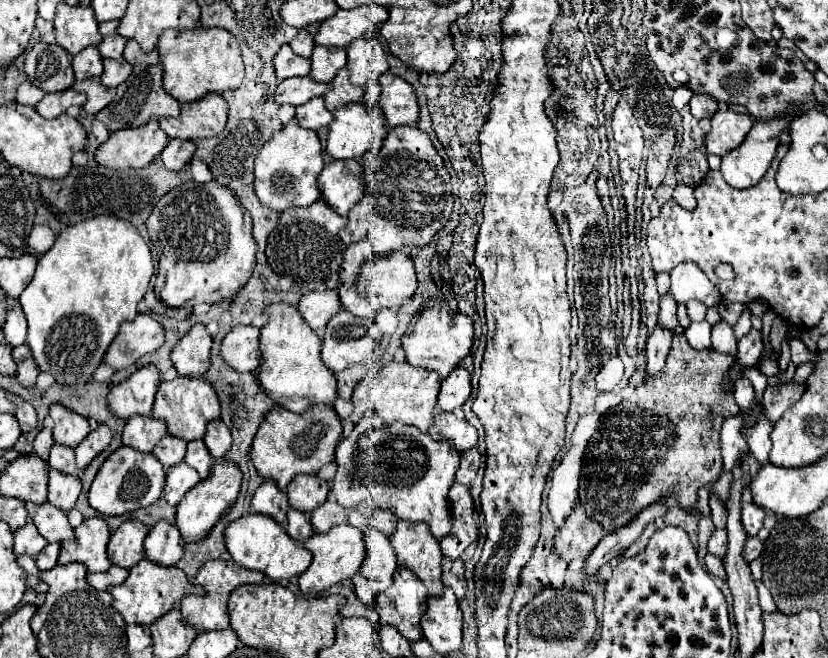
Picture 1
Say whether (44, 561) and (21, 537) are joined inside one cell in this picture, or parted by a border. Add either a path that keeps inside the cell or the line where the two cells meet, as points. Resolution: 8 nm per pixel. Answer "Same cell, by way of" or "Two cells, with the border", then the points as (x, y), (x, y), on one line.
Two cells, with the border (35, 557), (49, 543)

